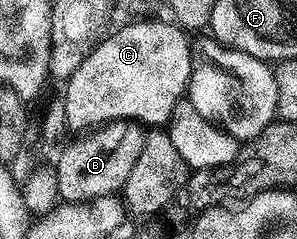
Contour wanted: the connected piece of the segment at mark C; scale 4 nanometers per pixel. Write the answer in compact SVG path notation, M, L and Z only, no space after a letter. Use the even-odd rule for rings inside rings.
M168 22L118 26L64 81L63 102L70 132L85 133L121 120L150 123L153 129L168 124L177 104L186 98L195 62L195 51L189 48L190 36L176 22Z

